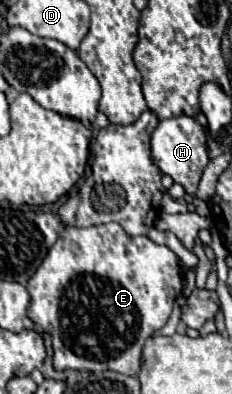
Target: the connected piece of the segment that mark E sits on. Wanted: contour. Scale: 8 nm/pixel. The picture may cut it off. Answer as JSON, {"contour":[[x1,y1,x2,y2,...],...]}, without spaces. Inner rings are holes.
{"contour":[[119,224,101,226,65,226,55,246,27,282,31,294,29,318,51,336,53,368,55,370,113,370,127,376,137,376,141,370,139,358,145,340,163,328,171,316,175,298,183,290,183,272,179,258,167,246,151,242,147,236,129,236]]}

